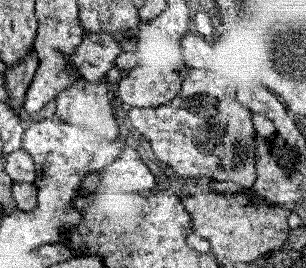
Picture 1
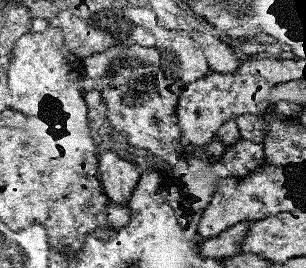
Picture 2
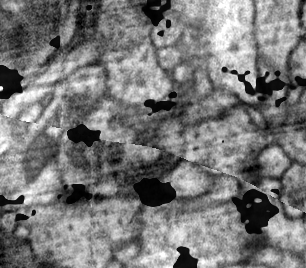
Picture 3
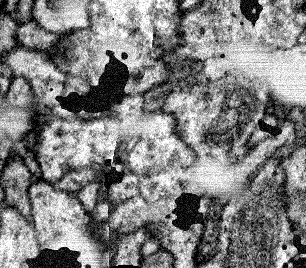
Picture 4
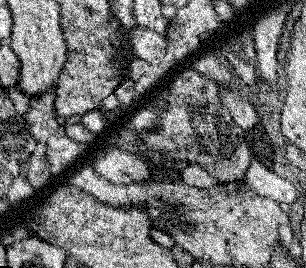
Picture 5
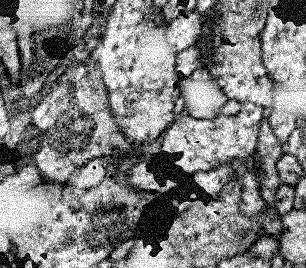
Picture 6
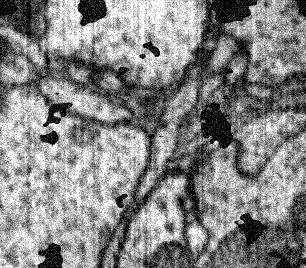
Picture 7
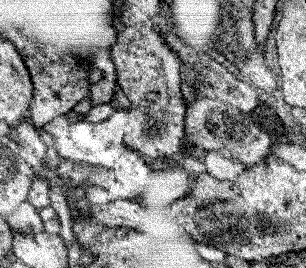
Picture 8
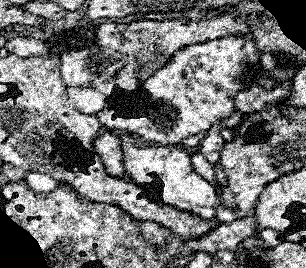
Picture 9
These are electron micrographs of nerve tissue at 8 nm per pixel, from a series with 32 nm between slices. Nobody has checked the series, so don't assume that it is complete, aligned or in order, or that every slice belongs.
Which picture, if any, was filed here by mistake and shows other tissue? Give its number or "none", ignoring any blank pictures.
7

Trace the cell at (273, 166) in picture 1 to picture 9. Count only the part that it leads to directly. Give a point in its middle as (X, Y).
(24, 49)

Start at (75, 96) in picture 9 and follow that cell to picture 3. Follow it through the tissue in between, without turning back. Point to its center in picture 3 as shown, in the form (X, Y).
(108, 186)

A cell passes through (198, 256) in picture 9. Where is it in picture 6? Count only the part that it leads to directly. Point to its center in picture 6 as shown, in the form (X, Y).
(289, 171)

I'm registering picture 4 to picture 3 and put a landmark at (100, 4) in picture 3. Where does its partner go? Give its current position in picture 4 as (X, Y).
(198, 239)

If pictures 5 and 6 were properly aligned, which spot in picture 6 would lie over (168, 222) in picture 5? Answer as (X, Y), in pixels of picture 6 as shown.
(113, 233)

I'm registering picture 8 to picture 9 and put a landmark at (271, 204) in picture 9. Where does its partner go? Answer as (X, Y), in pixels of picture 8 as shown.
(20, 103)

